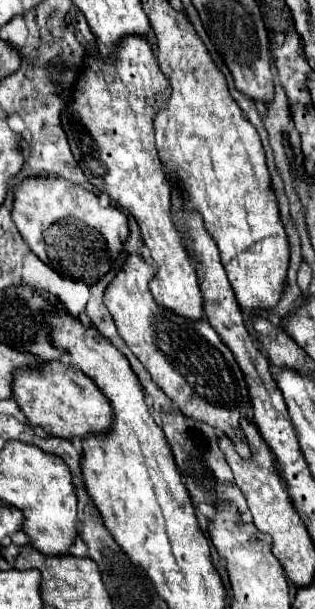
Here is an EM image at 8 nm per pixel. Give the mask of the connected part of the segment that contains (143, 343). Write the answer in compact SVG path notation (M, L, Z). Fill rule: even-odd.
M131 254L123 270L109 284L103 302L115 320L119 336L149 370L153 382L185 416L223 430L223 434L235 444L239 456L251 458L247 438L239 424L241 418L249 418L249 414L245 416L245 410L251 410L251 400L247 380L233 352L223 344L207 320L191 322L157 306L149 290L149 280L153 280L153 276L155 270L143 260L143 256ZM237 408L243 410L241 418L235 416Z

